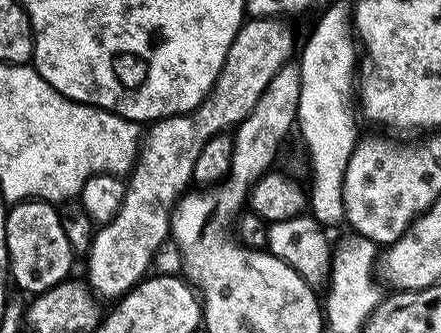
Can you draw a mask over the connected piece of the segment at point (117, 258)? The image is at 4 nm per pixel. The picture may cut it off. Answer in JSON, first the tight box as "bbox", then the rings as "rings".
{"bbox":[87,17,294,299],"rings":[[[279,17],[246,20],[227,51],[227,59],[215,79],[213,90],[201,100],[199,108],[192,113],[164,117],[161,121],[154,121],[148,126],[141,143],[141,151],[137,154],[137,164],[127,177],[123,207],[119,207],[115,219],[111,219],[94,232],[93,242],[87,254],[89,260],[87,284],[98,298],[120,299],[150,272],[149,264],[152,263],[153,256],[160,251],[161,244],[165,240],[167,242],[170,240],[173,209],[190,188],[195,171],[195,159],[199,159],[199,151],[203,151],[207,141],[215,135],[236,130],[241,122],[246,121],[259,103],[259,95],[267,91],[267,83],[271,83],[271,79],[275,79],[275,75],[288,66],[285,64],[288,63],[292,53],[292,57],[294,56],[293,29],[287,22],[288,20]]]}

